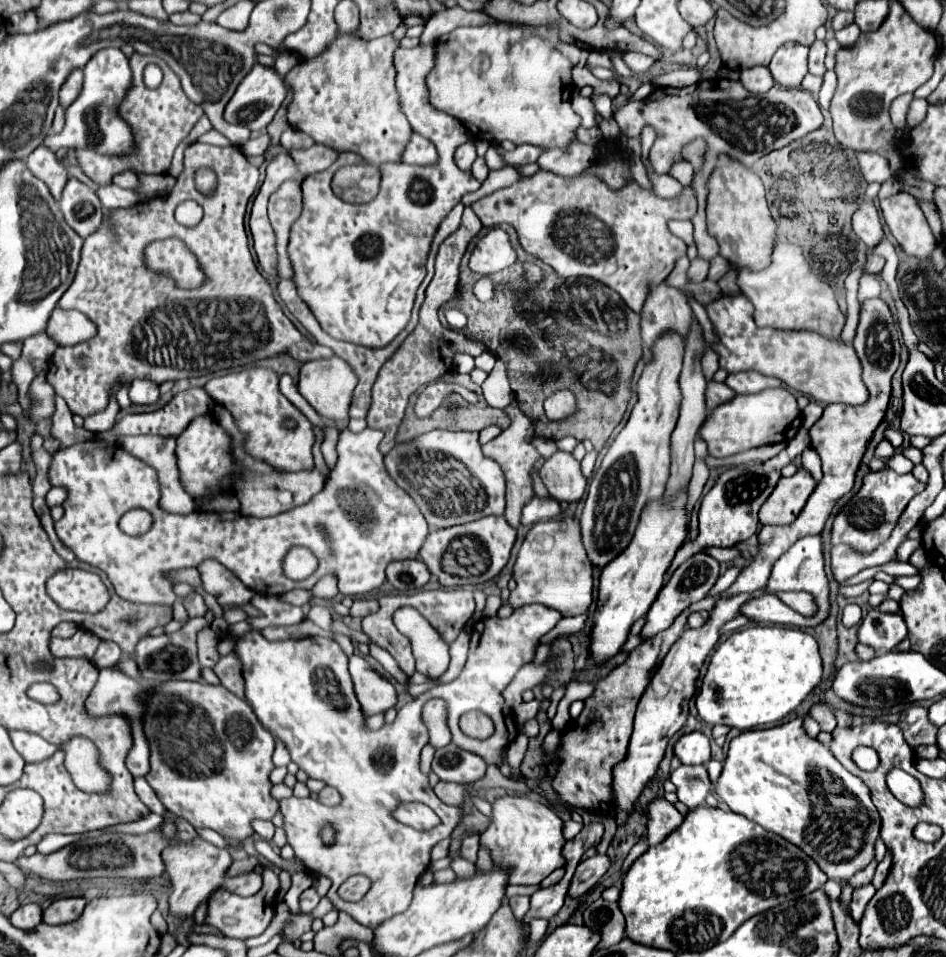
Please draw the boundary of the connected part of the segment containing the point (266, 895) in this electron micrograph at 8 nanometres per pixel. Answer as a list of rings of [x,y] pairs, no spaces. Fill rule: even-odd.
[[[264,869],[264,885],[256,895],[250,897],[236,897],[232,893],[212,893],[208,899],[208,925],[218,927],[226,937],[232,939],[250,939],[258,937],[272,921],[274,915],[274,901],[276,901],[276,891],[278,891],[278,875],[274,875],[270,869]]]

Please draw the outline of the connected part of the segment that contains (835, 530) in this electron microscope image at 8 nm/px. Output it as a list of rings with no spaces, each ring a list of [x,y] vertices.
[[[888,467],[876,473],[868,473],[864,477],[862,489],[850,499],[850,509],[846,503],[846,507],[836,515],[832,525],[832,545],[848,543],[858,551],[872,551],[880,541],[888,539],[888,533],[892,533],[892,525],[896,525],[896,517],[900,517],[908,501],[924,489],[926,485],[916,481],[912,473],[898,475]]]

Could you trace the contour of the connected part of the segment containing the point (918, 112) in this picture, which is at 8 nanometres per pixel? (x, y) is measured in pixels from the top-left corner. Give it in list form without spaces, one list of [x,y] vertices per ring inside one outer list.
[[[914,99],[912,105],[910,105],[910,111],[908,111],[908,125],[910,127],[920,125],[924,121],[924,117],[926,117],[926,109],[928,109],[926,99]]]

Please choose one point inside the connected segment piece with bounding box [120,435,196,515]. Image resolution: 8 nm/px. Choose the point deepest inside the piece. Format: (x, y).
(160, 454)

